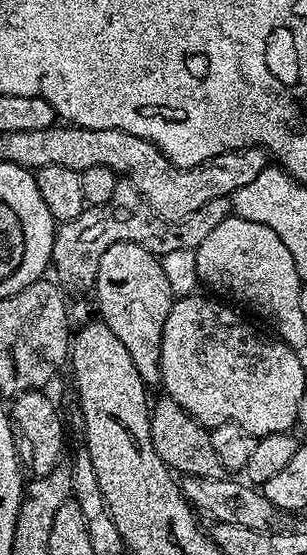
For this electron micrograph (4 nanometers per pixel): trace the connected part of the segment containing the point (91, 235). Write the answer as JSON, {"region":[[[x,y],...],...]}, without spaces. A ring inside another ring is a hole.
{"region":[[[121,181],[118,182],[111,201],[98,207],[86,206],[85,211],[79,213],[79,217],[56,228],[51,267],[54,272],[57,270],[56,278],[70,292],[85,291],[88,287],[90,290],[97,282],[99,260],[103,258],[103,253],[107,253],[107,249],[111,249],[111,245],[140,243],[143,249],[153,252],[158,257],[177,249],[196,252],[198,245],[206,239],[207,233],[211,233],[211,229],[215,229],[219,221],[229,218],[230,214],[230,200],[222,197],[215,201],[207,201],[207,205],[191,213],[189,219],[183,219],[180,223],[168,223],[150,209],[149,202],[137,194],[132,183]]]}

